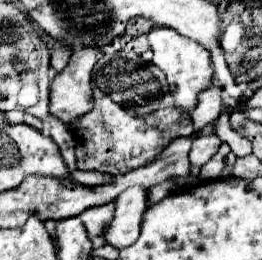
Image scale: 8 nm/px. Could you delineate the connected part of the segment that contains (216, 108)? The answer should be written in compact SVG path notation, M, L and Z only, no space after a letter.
M215 83L199 93L197 107L191 111L191 119L193 119L195 131L205 127L207 123L213 123L219 117L219 113L223 111L221 93L223 93L223 87L215 85Z

